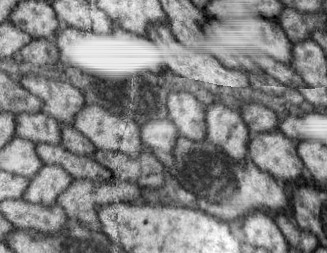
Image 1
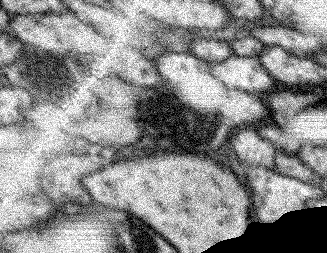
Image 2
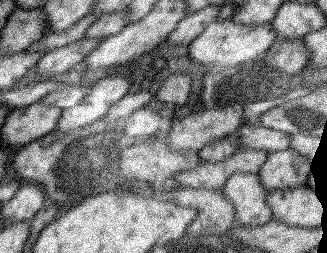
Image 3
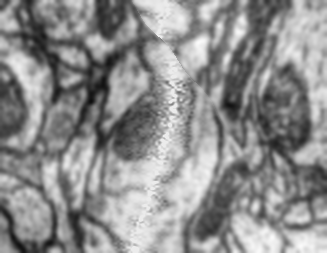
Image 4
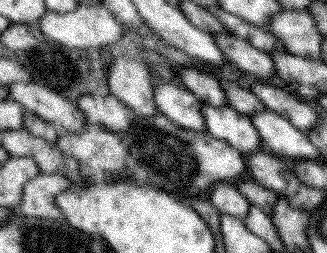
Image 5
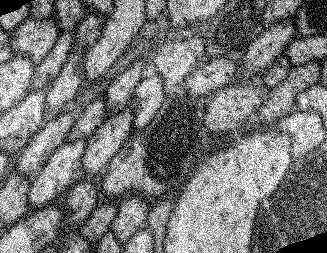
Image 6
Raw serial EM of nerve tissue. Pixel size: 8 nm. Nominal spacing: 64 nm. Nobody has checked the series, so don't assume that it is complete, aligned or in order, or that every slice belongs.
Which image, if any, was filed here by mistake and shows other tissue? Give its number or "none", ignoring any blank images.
4

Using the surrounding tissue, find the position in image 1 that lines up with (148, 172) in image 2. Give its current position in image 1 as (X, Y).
(154, 212)

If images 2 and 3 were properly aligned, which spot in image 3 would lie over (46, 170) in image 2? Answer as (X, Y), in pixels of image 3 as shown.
(220, 205)

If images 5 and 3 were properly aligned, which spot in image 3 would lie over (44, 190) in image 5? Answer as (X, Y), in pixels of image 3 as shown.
(217, 203)

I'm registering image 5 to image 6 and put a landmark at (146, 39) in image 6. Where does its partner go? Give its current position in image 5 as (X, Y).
(142, 34)

